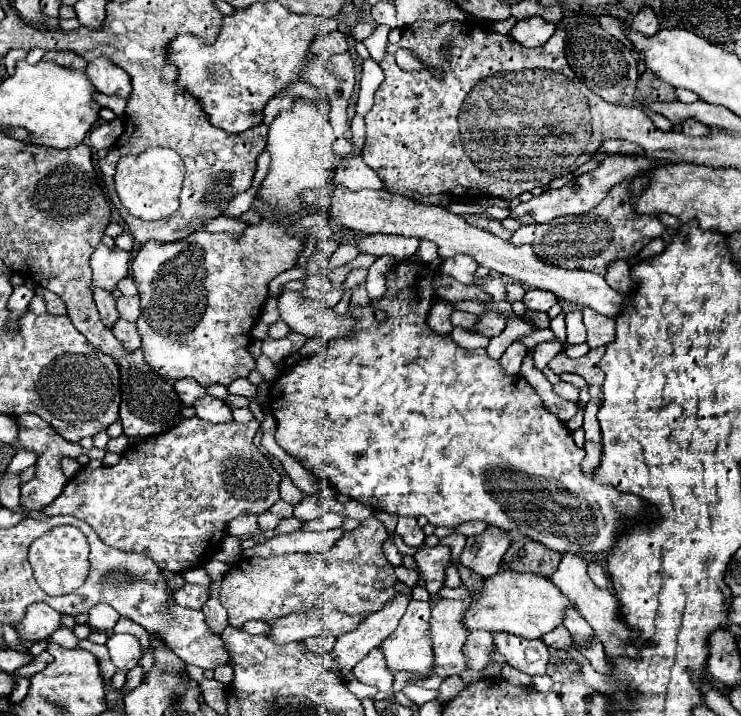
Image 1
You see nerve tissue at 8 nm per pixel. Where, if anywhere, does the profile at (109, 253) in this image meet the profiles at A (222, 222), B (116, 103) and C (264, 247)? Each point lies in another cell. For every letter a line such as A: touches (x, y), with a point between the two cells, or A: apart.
A: apart
B: apart
C: touches (130, 263)

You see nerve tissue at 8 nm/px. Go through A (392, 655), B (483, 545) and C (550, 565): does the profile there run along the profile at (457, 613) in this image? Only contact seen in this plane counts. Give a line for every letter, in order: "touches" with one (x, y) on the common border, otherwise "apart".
A: touches (430, 639)
B: apart
C: apart

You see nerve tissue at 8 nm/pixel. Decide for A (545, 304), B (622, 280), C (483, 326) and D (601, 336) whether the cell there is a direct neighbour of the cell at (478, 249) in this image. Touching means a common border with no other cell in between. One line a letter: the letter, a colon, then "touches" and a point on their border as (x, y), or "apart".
A: touches (544, 290)
B: touches (612, 287)
C: apart
D: touches (598, 312)

